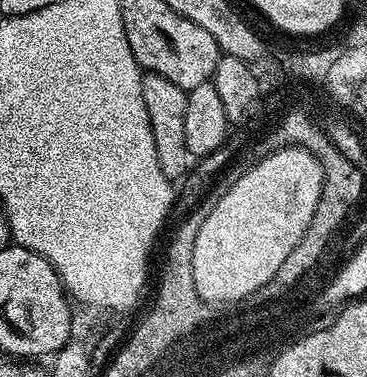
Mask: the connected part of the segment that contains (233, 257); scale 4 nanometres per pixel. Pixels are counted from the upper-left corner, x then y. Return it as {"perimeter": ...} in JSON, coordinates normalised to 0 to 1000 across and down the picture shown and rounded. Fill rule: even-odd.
{"perimeter":[[[790,385],[738,403],[629,491],[586,544],[580,570],[567,570],[537,634],[537,761],[548,761],[559,804],[635,809],[689,788],[692,764],[706,772],[719,764],[777,690],[777,666],[787,666],[831,613],[831,592],[847,597],[883,477],[886,462],[864,416],[834,390]]]}

